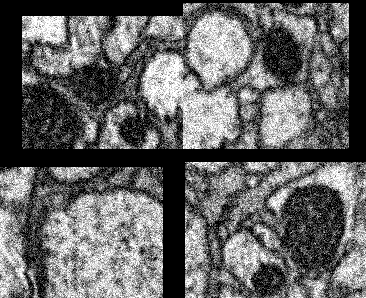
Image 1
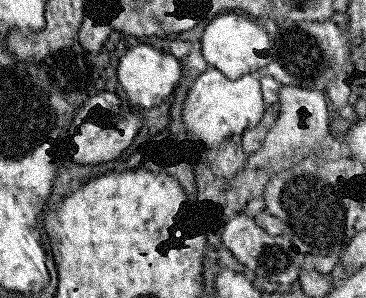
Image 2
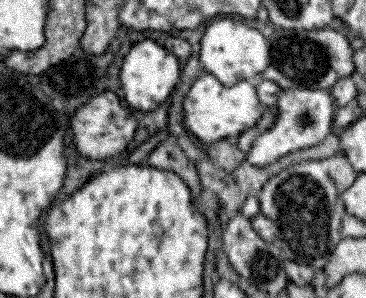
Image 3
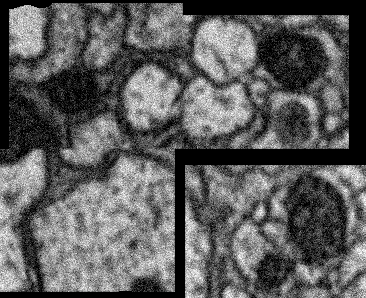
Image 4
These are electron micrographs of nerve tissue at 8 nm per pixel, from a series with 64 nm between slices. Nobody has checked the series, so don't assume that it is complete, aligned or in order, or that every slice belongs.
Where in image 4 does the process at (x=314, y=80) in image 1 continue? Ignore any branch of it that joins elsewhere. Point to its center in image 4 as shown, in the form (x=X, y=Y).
(x=332, y=99)

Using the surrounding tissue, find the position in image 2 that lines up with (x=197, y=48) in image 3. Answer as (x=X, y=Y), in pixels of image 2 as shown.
(x=198, y=47)

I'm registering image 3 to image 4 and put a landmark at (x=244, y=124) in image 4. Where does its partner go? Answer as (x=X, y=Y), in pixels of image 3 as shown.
(x=252, y=122)

